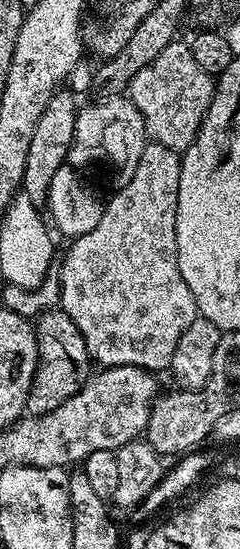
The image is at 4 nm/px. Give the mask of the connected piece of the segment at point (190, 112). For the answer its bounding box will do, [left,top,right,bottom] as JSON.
[129,40,216,152]

